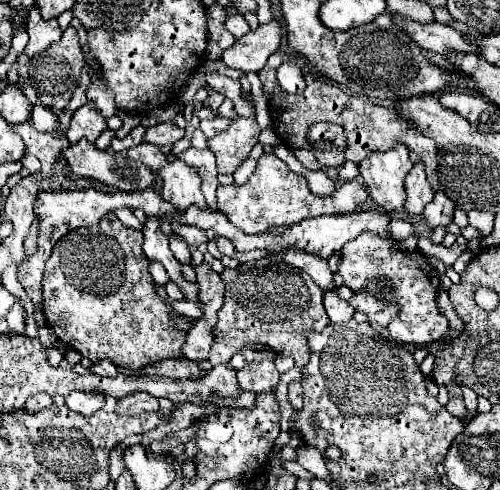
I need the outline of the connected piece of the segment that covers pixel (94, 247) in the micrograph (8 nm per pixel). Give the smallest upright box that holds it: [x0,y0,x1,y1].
[42,214,186,372]

